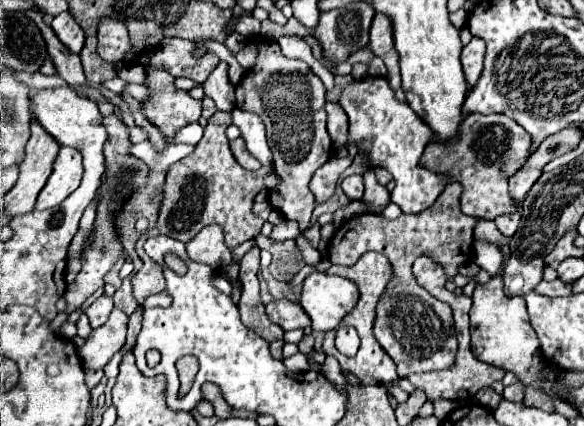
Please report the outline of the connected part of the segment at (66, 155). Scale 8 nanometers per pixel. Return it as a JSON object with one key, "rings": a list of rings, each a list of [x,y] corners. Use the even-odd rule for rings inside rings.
{"rings":[[[61,147],[59,155],[53,163],[53,171],[37,197],[35,209],[51,209],[65,201],[81,183],[83,163],[79,151],[75,147]]]}

